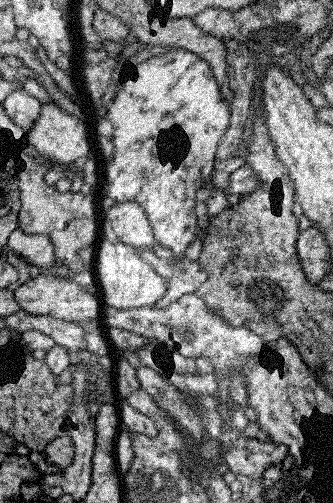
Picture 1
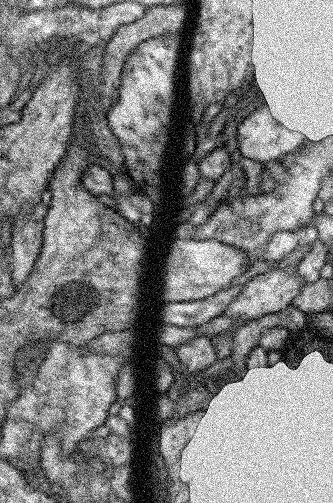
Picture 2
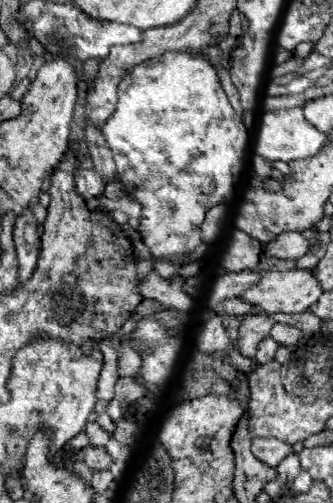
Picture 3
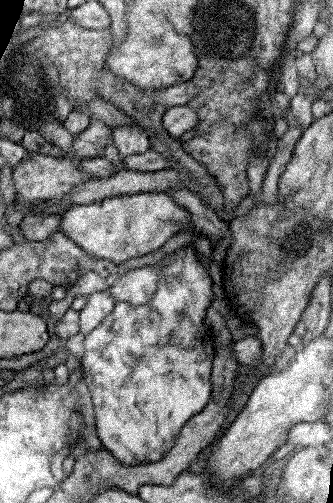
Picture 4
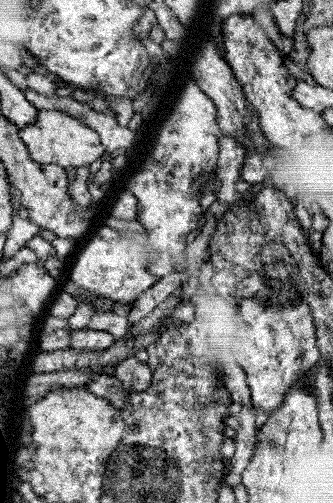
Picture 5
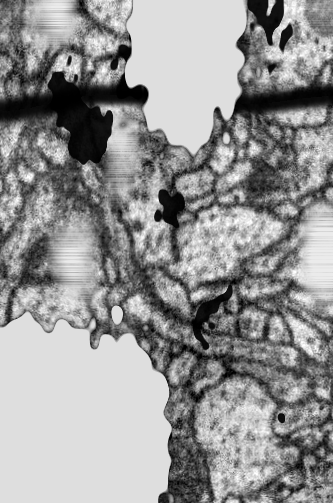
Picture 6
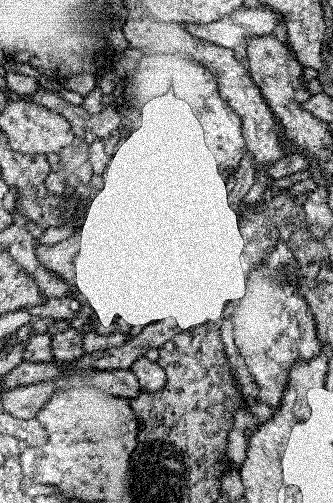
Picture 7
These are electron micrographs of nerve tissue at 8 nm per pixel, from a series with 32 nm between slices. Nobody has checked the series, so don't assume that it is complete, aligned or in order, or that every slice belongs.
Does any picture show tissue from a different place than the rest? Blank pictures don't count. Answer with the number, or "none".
none

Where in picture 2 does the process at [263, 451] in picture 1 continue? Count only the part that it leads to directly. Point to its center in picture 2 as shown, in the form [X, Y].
[119, 451]

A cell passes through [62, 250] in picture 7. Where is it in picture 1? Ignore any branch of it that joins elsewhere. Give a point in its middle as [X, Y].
[115, 276]

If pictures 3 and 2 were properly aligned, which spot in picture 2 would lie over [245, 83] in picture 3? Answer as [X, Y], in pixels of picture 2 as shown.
[200, 67]

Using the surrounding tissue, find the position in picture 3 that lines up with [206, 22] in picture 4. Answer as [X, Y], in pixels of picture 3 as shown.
[162, 477]

